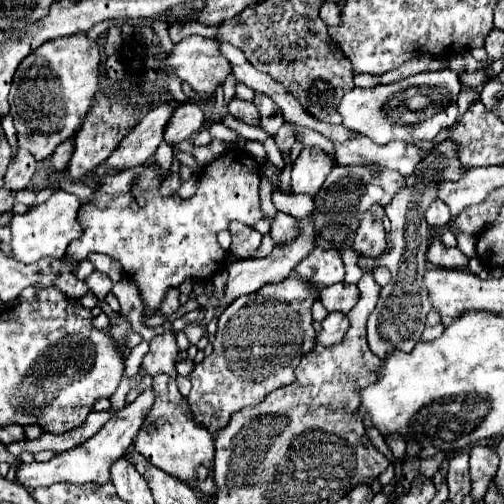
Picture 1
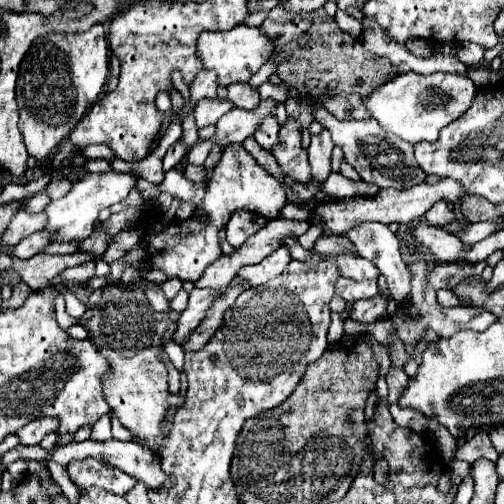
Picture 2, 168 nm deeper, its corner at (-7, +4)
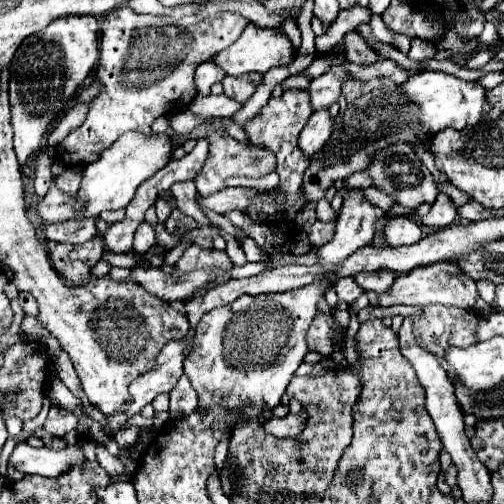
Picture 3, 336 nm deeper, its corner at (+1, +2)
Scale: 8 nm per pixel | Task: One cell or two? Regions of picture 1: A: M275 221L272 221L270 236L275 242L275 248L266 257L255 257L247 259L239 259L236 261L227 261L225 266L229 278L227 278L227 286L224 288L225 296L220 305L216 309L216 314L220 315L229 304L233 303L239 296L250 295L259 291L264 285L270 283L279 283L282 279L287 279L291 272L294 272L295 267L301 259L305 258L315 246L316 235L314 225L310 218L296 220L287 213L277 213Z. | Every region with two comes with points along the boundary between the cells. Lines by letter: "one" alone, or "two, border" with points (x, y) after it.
A: two, border (298, 220), (297, 236), (276, 246)

